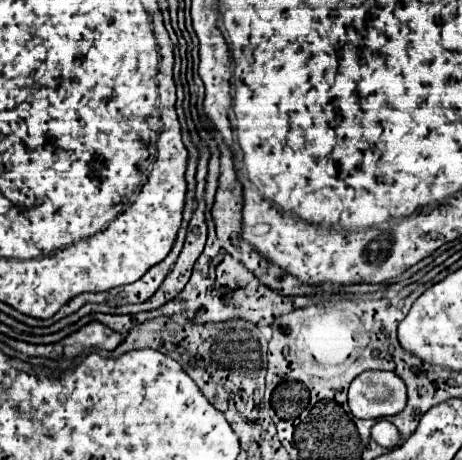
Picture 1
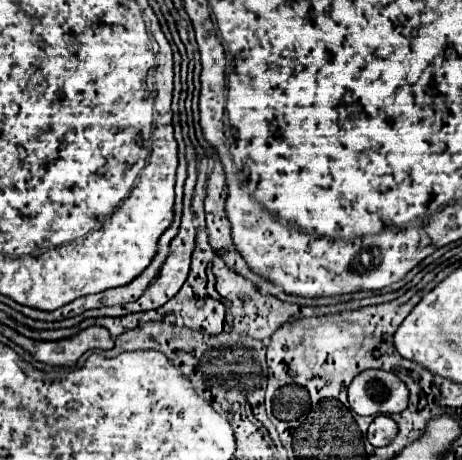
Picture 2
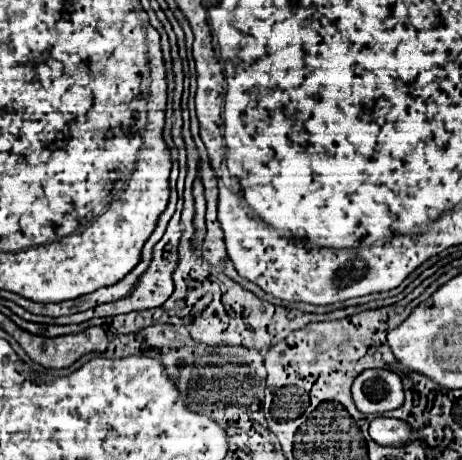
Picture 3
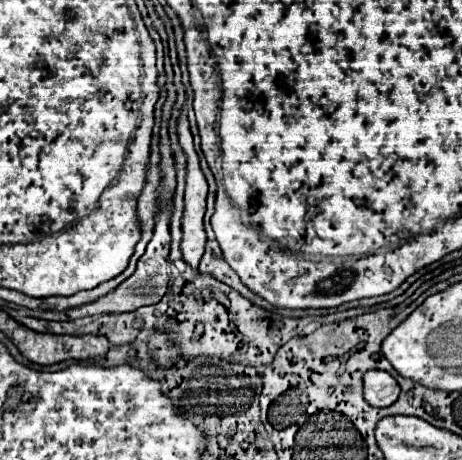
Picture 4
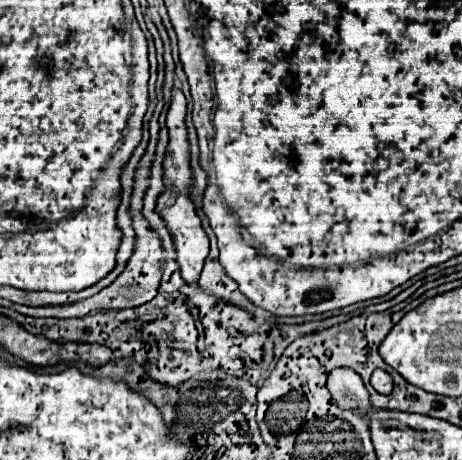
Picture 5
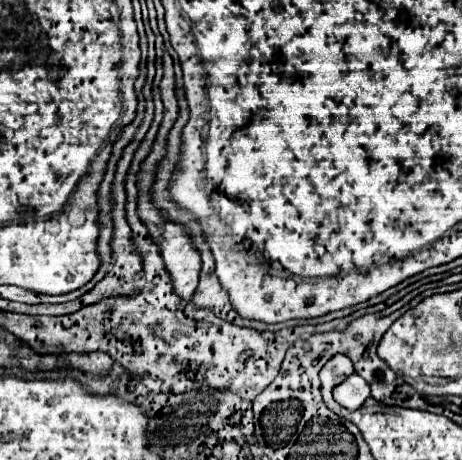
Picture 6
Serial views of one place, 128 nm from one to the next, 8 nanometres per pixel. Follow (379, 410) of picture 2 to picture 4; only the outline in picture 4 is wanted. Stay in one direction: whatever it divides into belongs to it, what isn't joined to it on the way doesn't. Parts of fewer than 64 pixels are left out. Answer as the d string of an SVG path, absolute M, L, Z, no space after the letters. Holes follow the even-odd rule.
M368 370L364 374L364 398L372 406L390 406L400 394L398 382L384 370Z

